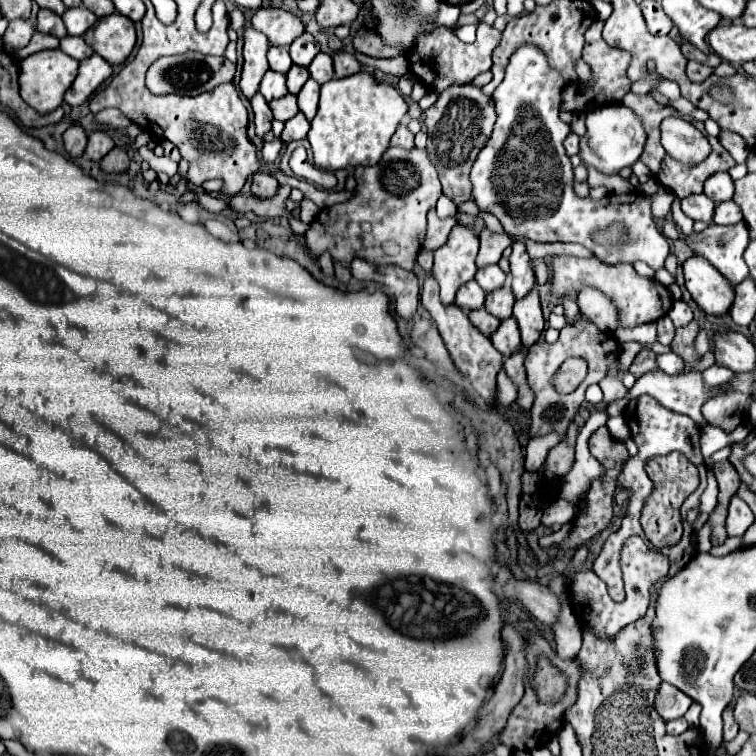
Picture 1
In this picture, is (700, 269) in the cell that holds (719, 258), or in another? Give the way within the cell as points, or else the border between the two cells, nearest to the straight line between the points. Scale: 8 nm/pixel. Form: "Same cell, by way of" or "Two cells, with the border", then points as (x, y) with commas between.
Two cells, with the border (694, 254), (707, 259), (734, 288)

